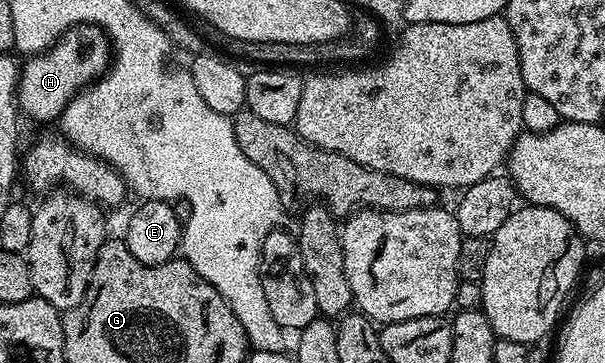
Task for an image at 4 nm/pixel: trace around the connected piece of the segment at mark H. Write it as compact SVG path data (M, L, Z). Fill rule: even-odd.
M79 24L69 28L49 48L28 57L27 64L22 65L18 77L18 109L39 122L60 119L77 93L109 70L112 56L104 29L96 24Z

